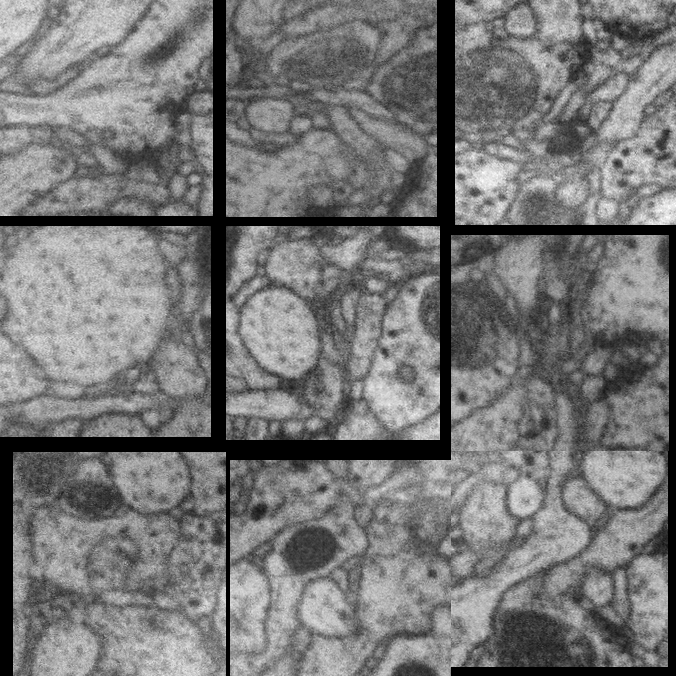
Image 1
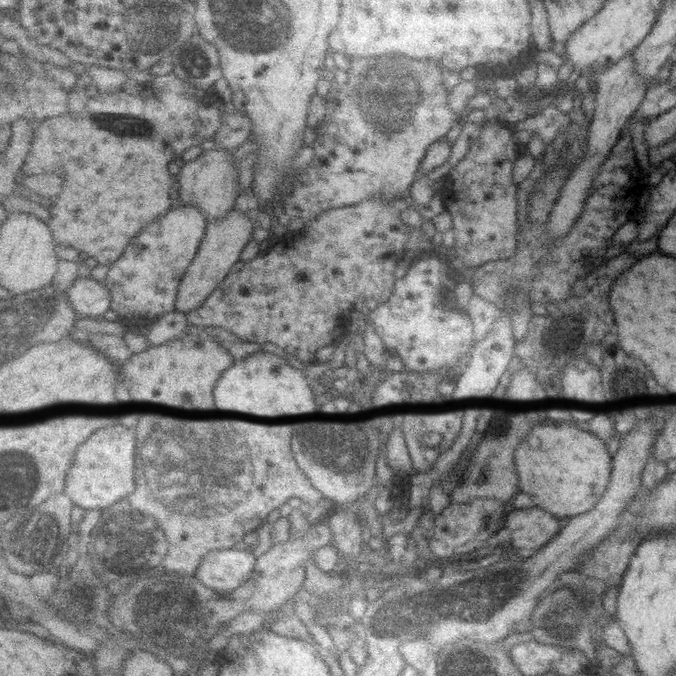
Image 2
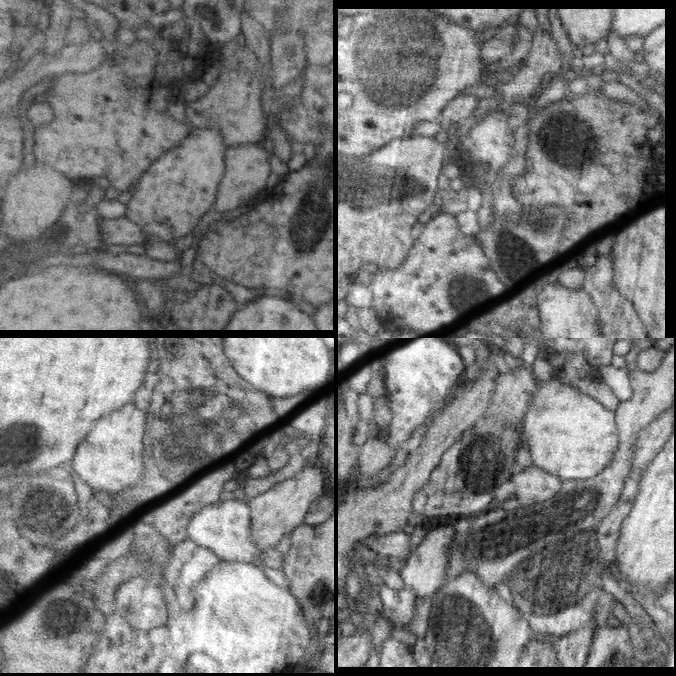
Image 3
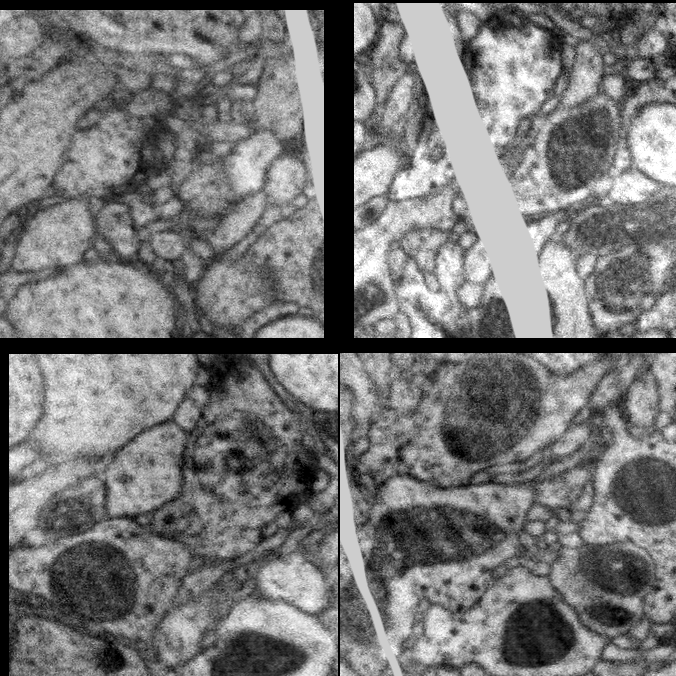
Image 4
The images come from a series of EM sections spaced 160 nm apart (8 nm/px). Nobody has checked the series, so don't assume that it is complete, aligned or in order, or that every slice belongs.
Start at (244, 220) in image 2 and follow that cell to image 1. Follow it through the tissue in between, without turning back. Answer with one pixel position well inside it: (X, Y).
(269, 115)

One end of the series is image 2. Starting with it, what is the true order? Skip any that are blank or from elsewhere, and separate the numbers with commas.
2, 3, 4, 1

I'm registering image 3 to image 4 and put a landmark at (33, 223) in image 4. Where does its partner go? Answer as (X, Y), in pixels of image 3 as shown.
(6, 216)

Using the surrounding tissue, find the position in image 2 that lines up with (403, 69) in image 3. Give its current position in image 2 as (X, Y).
(395, 106)

